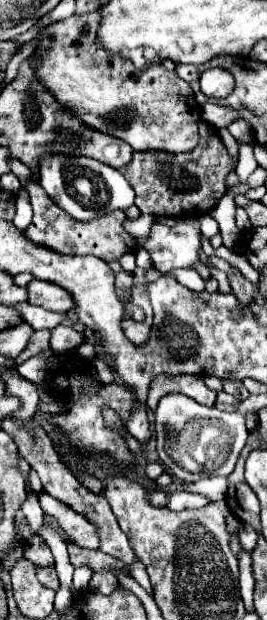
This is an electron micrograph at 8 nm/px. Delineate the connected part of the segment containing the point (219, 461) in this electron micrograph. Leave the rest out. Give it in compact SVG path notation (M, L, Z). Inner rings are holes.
M182 393L164 395L154 411L156 425L156 451L164 467L172 471L184 483L192 483L204 477L220 475L228 477L246 445L248 429L244 425L244 413L224 413L216 407L206 407Z

